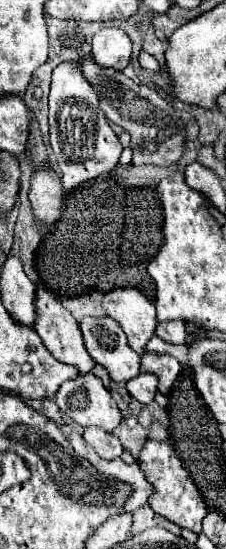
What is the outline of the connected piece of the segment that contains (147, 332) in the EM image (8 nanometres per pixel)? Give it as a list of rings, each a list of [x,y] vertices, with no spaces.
[[[114,289],[102,299],[106,317],[112,317],[128,337],[128,345],[142,353],[158,325],[154,303],[138,289]]]

